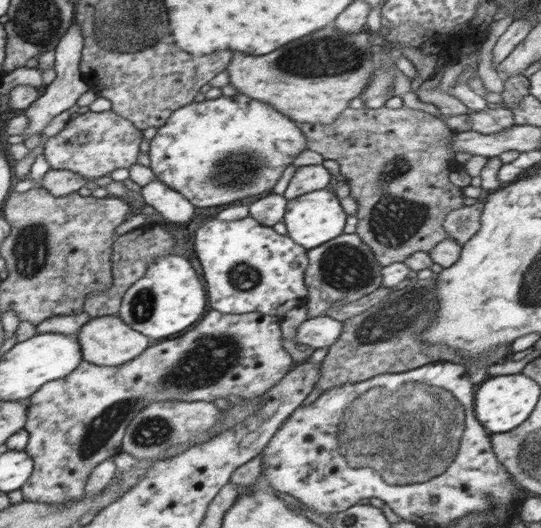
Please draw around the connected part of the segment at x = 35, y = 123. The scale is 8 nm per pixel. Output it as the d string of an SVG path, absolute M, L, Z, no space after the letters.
M74 22L66 32L66 35L59 41L56 51L50 56L57 76L48 86L43 88L39 99L25 111L25 115L30 118L30 125L24 135L26 138L30 137L30 135L40 135L46 129L46 125L50 123L50 119L54 119L56 115L60 115L60 113L68 111L70 107L74 107L78 103L78 99L90 89L89 83L81 72L81 59L83 58L84 46L85 35L80 24Z

